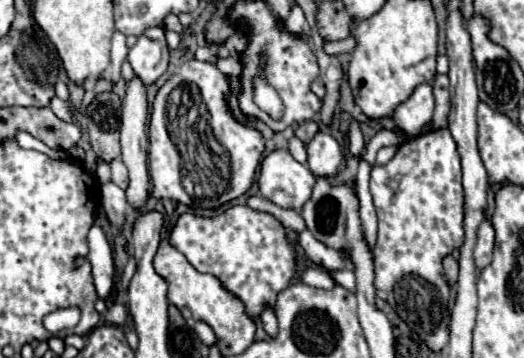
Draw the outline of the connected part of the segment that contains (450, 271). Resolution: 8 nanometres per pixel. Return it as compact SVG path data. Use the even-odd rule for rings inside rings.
M451 255L443 257L443 269L445 269L445 277L447 277L447 281L449 281L449 283L455 283L455 281L457 281L459 265L457 265L457 261L455 261Z

